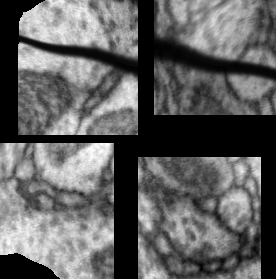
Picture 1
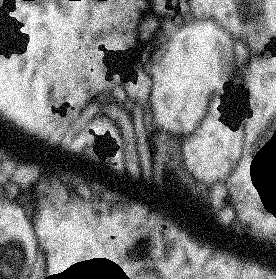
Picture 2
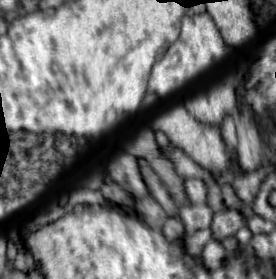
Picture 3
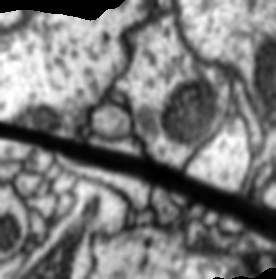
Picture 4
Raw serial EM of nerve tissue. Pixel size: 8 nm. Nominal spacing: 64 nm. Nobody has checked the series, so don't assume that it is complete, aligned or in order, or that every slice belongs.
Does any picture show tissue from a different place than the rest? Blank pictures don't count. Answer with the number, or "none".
none

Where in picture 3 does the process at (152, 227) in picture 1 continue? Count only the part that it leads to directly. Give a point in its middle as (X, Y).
(197, 192)

